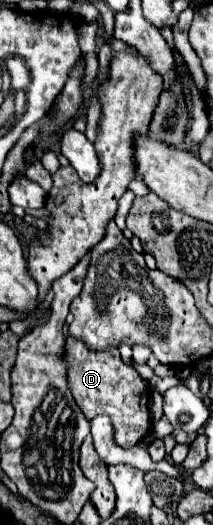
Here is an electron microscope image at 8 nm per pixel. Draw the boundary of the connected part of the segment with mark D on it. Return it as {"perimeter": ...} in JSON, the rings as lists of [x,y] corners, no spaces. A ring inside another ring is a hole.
{"perimeter":[[[68,336],[66,338],[66,362],[68,362],[68,386],[90,420],[96,414],[106,414],[114,422],[114,438],[118,446],[132,448],[138,444],[150,430],[150,410],[148,410],[148,392],[150,384],[140,374],[122,362],[118,348],[92,350],[82,340]],[[140,390],[142,390],[142,406],[140,406]]]}

